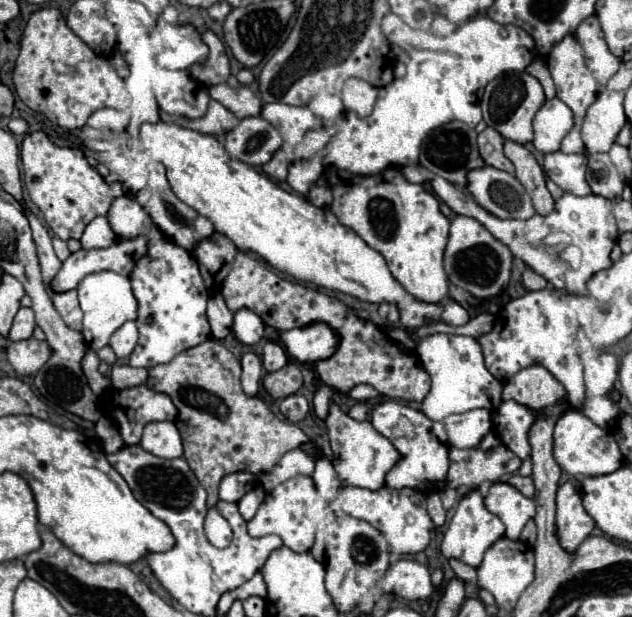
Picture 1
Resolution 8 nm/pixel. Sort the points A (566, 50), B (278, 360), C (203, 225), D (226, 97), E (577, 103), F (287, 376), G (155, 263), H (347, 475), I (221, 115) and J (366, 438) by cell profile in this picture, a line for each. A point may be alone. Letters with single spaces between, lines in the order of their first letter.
A E
B
C
D
F
G
H J
I

